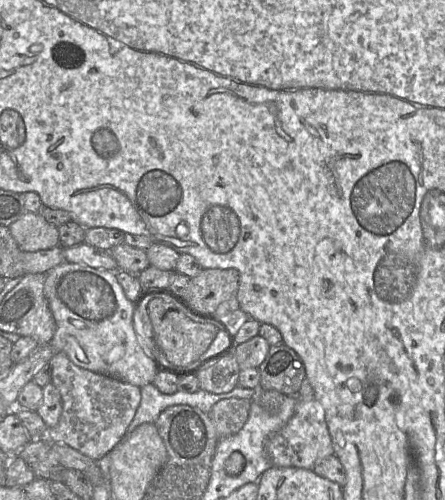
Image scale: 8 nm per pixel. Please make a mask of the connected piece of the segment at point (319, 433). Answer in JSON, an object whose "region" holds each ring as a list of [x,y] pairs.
{"region":[[[315,398],[313,400],[298,399],[294,414],[280,430],[268,438],[265,451],[272,466],[311,470],[317,460],[333,455],[333,444],[321,403]]]}

